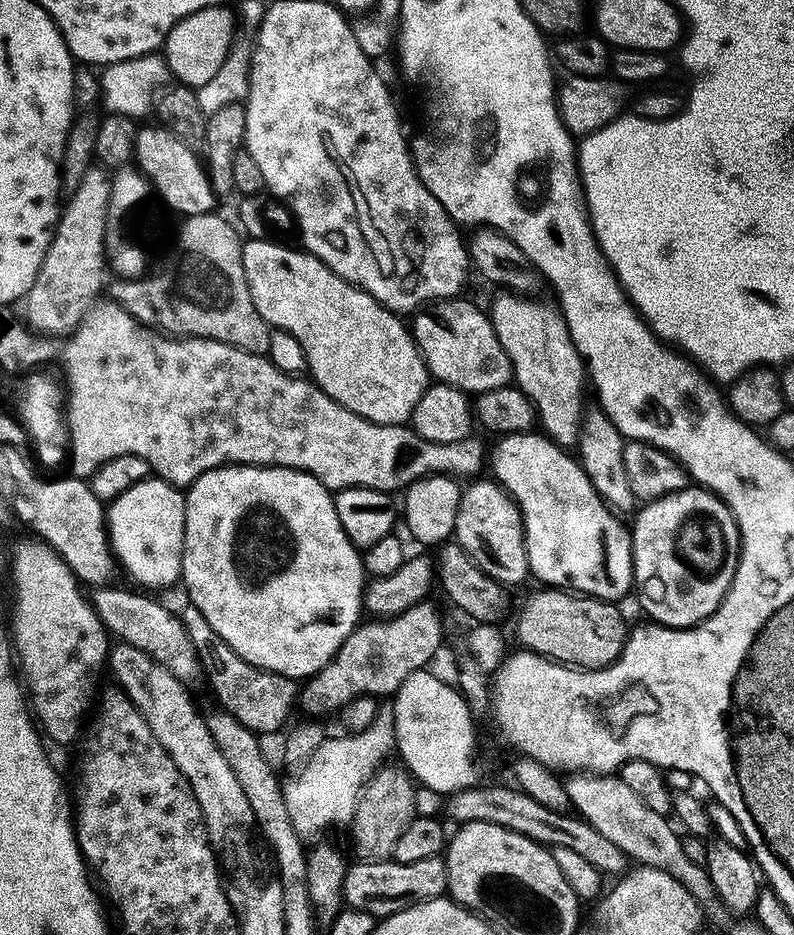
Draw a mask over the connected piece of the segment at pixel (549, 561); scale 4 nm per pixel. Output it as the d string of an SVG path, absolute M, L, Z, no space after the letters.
M531 432L503 437L490 462L500 486L517 503L526 527L526 544L531 575L552 590L571 591L608 603L620 604L633 591L632 536L629 529L602 499L581 463L547 435Z

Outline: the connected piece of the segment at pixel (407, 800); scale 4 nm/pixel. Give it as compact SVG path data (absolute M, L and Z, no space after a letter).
M381 767L376 772L374 779L368 784L362 799L356 807L356 815L350 823L352 840L356 843L356 852L361 861L379 862L392 860L396 854L398 841L402 834L410 830L410 826L418 819L416 812L417 781L408 768Z

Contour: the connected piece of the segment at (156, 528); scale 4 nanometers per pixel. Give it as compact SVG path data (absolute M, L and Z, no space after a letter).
M147 478L134 484L109 505L106 524L113 555L115 559L117 556L127 574L138 584L136 585L137 587L155 592L154 590L168 588L181 581L183 575L186 508L187 497L185 493L159 478Z

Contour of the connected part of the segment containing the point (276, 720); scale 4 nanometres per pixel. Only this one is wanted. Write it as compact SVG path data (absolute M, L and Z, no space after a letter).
M191 606L185 608L185 612L182 612L182 619L188 631L188 637L190 638L190 642L196 647L198 660L202 665L203 671L205 668L212 675L212 680L216 683L216 692L220 695L221 702L225 704L223 707L226 709L226 712L257 735L264 736L264 734L272 734L278 731L280 726L289 718L294 706L296 708L299 703L299 685L295 681L284 680L281 682L273 682L270 679L269 673L262 672L251 664L246 663L241 656L236 654L233 648L223 643L220 635L212 629L210 622L206 622L206 618L197 608Z

